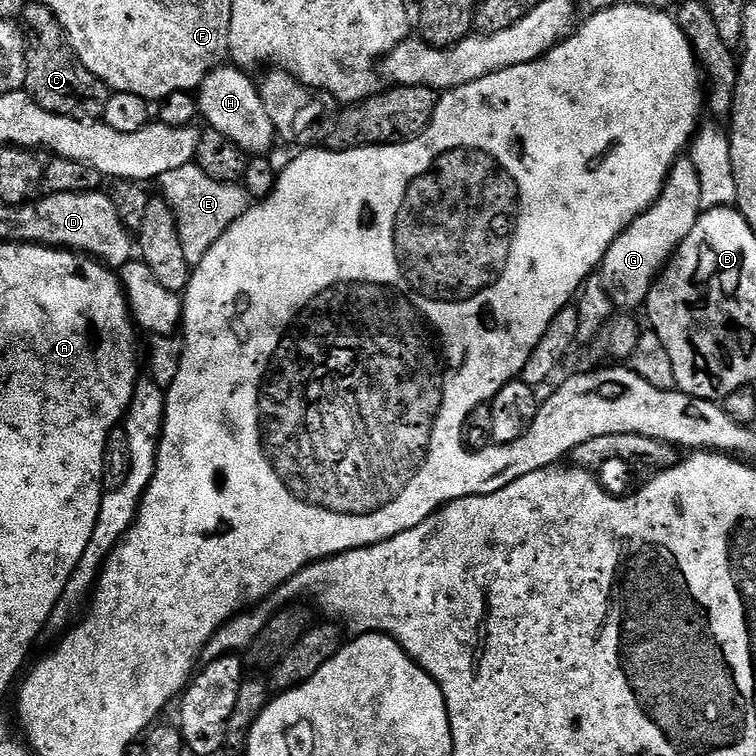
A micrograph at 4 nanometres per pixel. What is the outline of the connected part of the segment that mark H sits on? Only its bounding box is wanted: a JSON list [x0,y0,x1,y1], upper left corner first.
[198,66,277,154]

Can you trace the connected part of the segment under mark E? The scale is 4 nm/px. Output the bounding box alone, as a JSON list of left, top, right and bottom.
[158,162,250,266]

